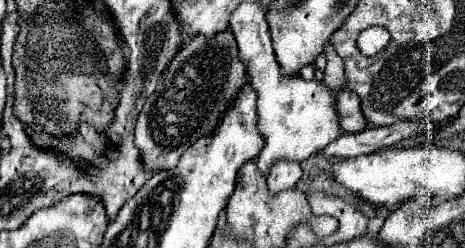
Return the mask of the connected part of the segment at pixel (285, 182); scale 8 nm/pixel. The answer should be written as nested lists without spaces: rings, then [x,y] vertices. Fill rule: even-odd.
[[[277,163],[273,171],[269,171],[267,177],[267,187],[269,193],[279,195],[281,191],[293,189],[301,177],[301,165],[299,163]]]

